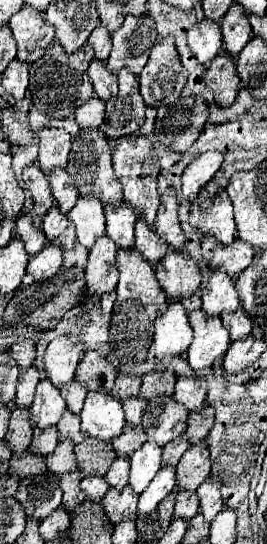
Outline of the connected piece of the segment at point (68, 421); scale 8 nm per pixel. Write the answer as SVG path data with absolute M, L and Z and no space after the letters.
M65 412L61 422L57 424L57 436L59 436L59 442L61 440L73 440L73 444L79 444L85 440L85 434L81 432L79 428L79 416L73 416L71 412Z

